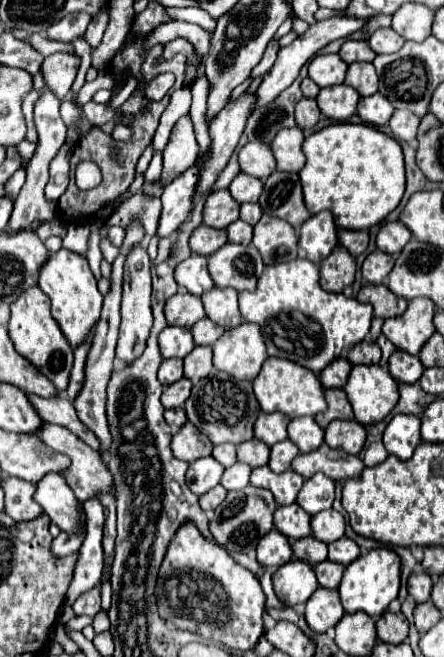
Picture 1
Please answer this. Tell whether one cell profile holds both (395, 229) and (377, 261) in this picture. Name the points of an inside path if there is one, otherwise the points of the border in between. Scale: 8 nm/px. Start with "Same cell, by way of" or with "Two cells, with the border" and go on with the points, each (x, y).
Two cells, with the border (378, 250), (383, 251), (383, 253), (389, 253), (389, 255), (395, 257)

